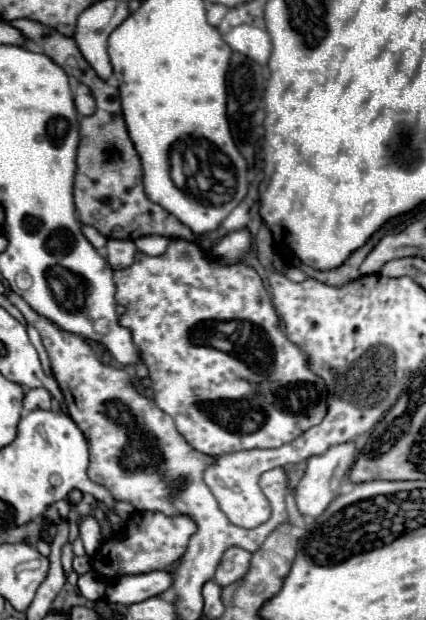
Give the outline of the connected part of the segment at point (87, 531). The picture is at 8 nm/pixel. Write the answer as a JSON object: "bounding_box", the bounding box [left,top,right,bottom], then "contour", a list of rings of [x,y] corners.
{"bounding_box":[80,516,102,556],"contour":[[[88,516],[88,518],[80,524],[80,538],[82,538],[82,542],[84,542],[86,554],[88,554],[88,556],[94,556],[96,550],[100,548],[100,544],[102,544],[102,536],[100,536],[100,526],[98,526],[98,522],[96,522],[92,516]]]}

